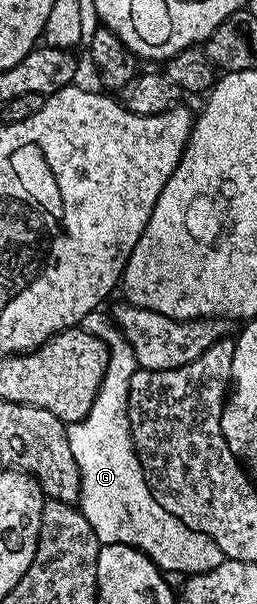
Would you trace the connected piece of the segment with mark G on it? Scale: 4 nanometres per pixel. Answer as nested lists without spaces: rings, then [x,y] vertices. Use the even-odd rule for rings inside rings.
[[[103,310],[90,312],[79,325],[107,345],[107,370],[98,388],[90,412],[67,429],[70,452],[77,462],[80,477],[79,509],[93,526],[100,545],[128,544],[151,557],[164,573],[194,574],[208,572],[223,563],[221,546],[200,532],[194,532],[185,522],[169,514],[157,502],[147,485],[139,456],[132,442],[128,420],[128,392],[132,376],[139,370],[130,343],[110,315]]]

